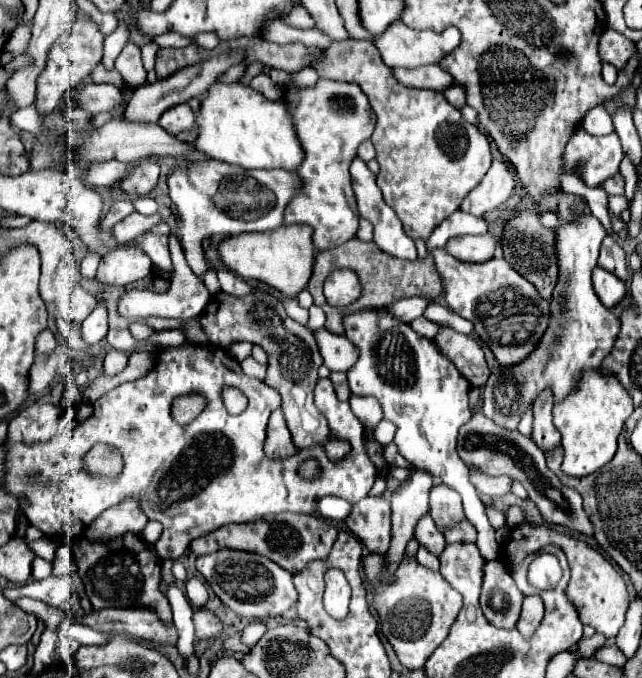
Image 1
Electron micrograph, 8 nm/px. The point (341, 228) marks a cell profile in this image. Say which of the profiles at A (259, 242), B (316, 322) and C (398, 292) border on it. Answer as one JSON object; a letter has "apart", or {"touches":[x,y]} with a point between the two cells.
{"A":{"touches":[311,231]},"B":"apart","C":{"touches":[334,247]}}

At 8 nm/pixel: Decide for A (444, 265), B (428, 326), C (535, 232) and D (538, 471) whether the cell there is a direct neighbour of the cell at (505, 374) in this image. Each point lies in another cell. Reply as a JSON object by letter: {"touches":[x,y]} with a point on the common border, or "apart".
{"A":{"touches":[536,344]},"B":"apart","C":{"touches":[556,263]},"D":{"touches":[487,417]}}

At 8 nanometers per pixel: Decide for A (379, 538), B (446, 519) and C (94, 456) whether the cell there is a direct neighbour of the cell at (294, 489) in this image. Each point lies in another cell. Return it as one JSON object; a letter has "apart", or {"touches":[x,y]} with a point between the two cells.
{"A":{"touches":[361,499]},"B":"apart","C":{"touches":[99,476]}}

